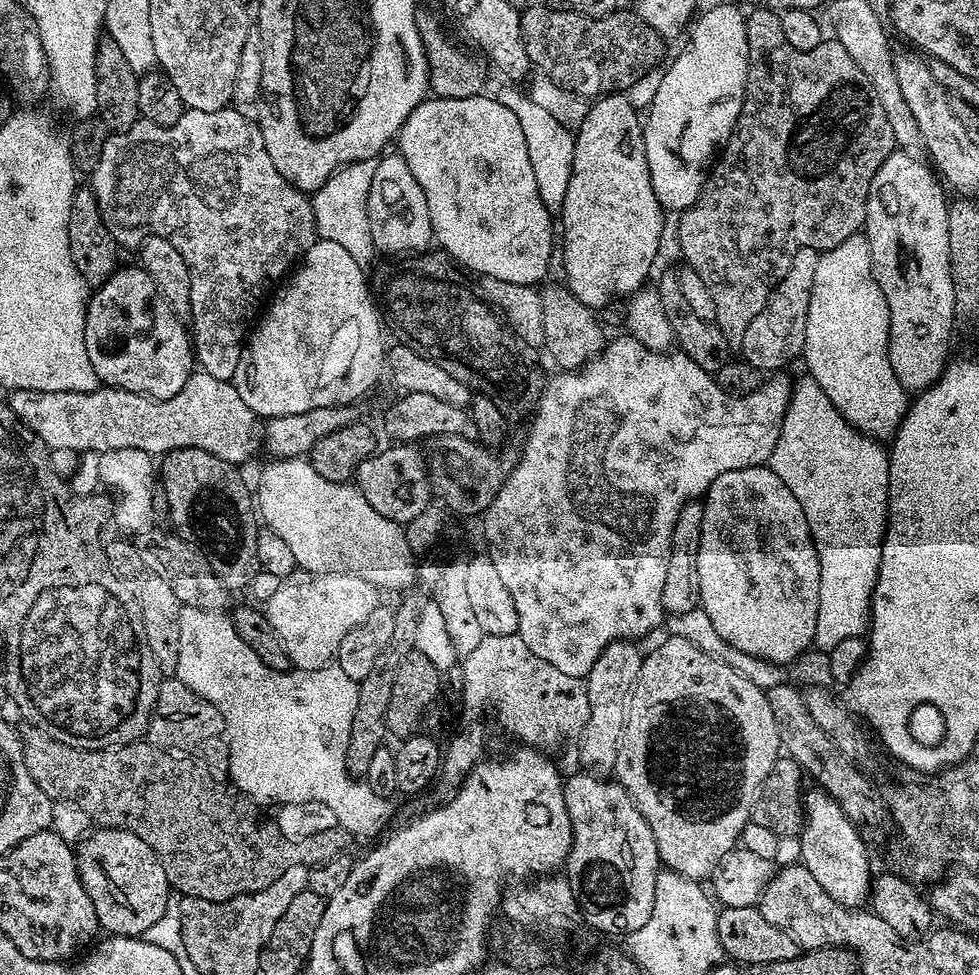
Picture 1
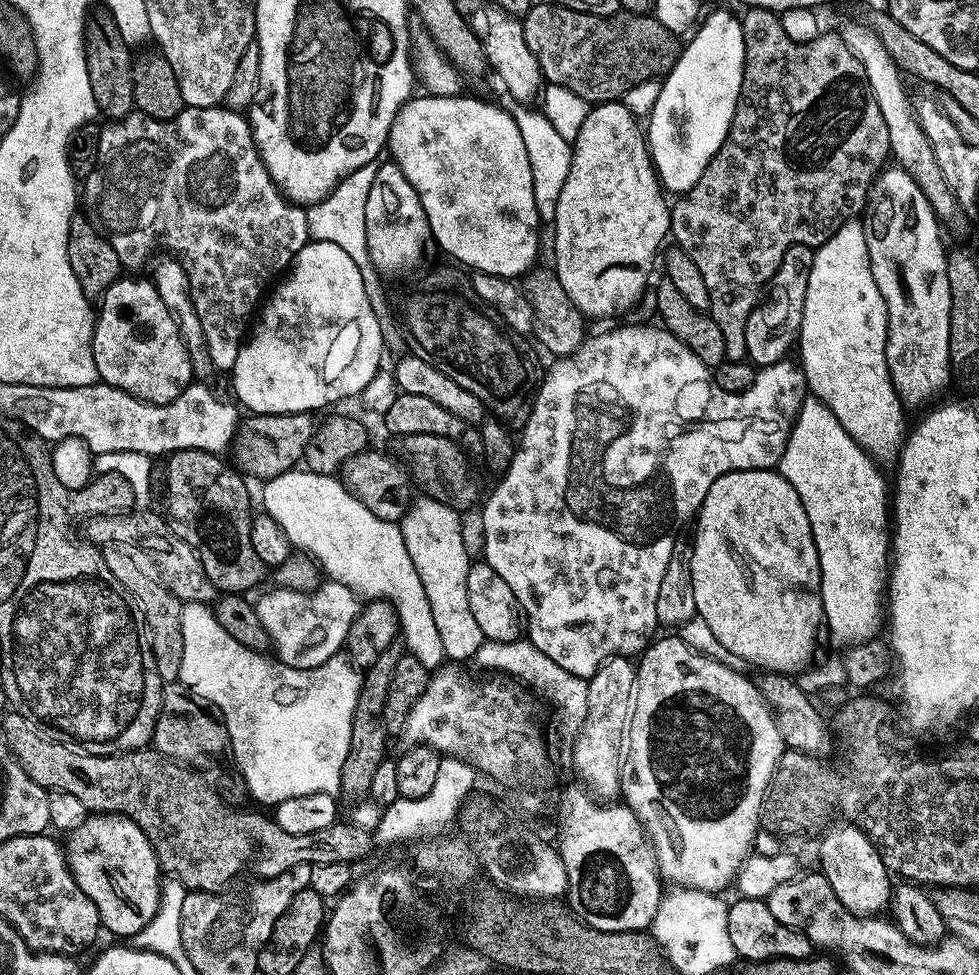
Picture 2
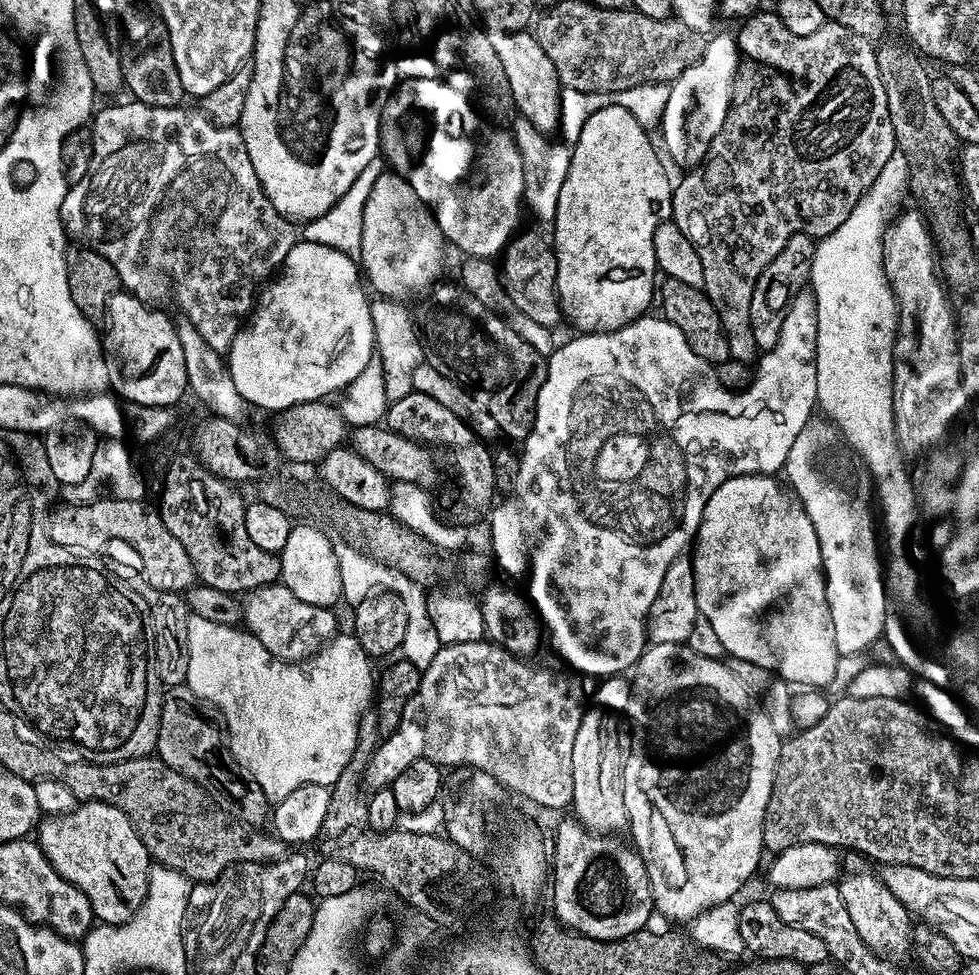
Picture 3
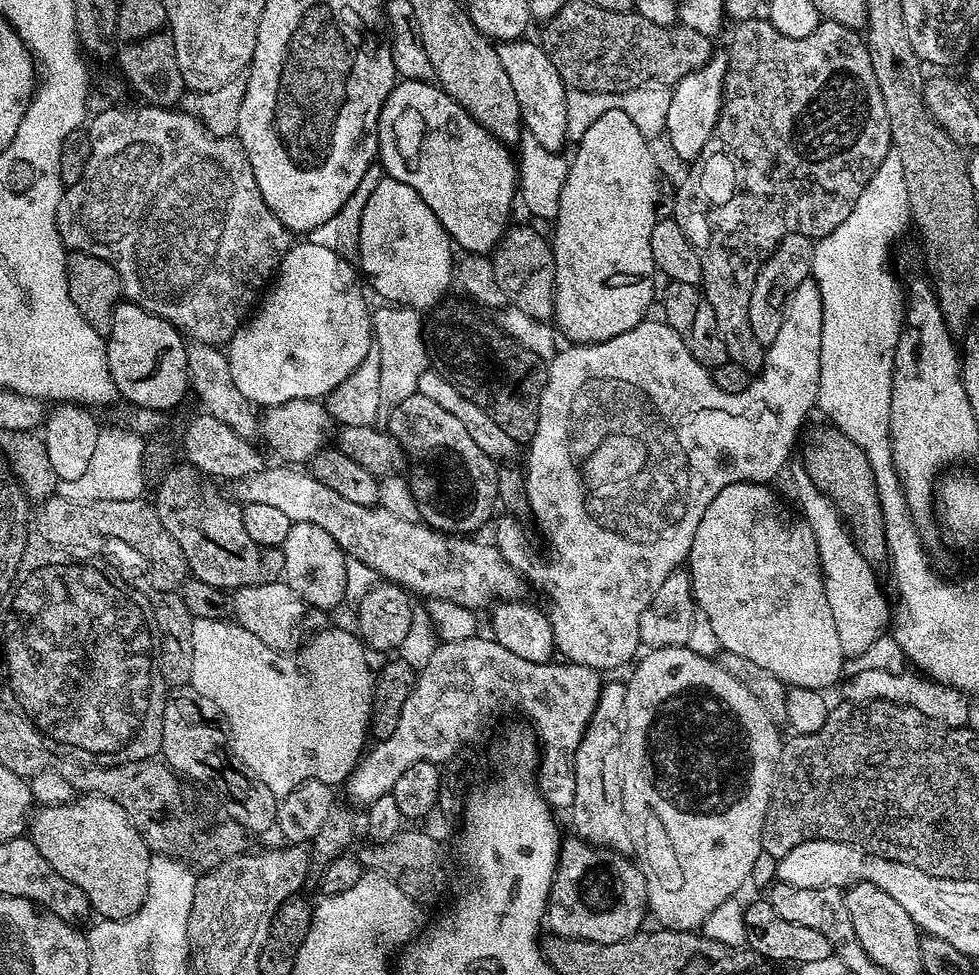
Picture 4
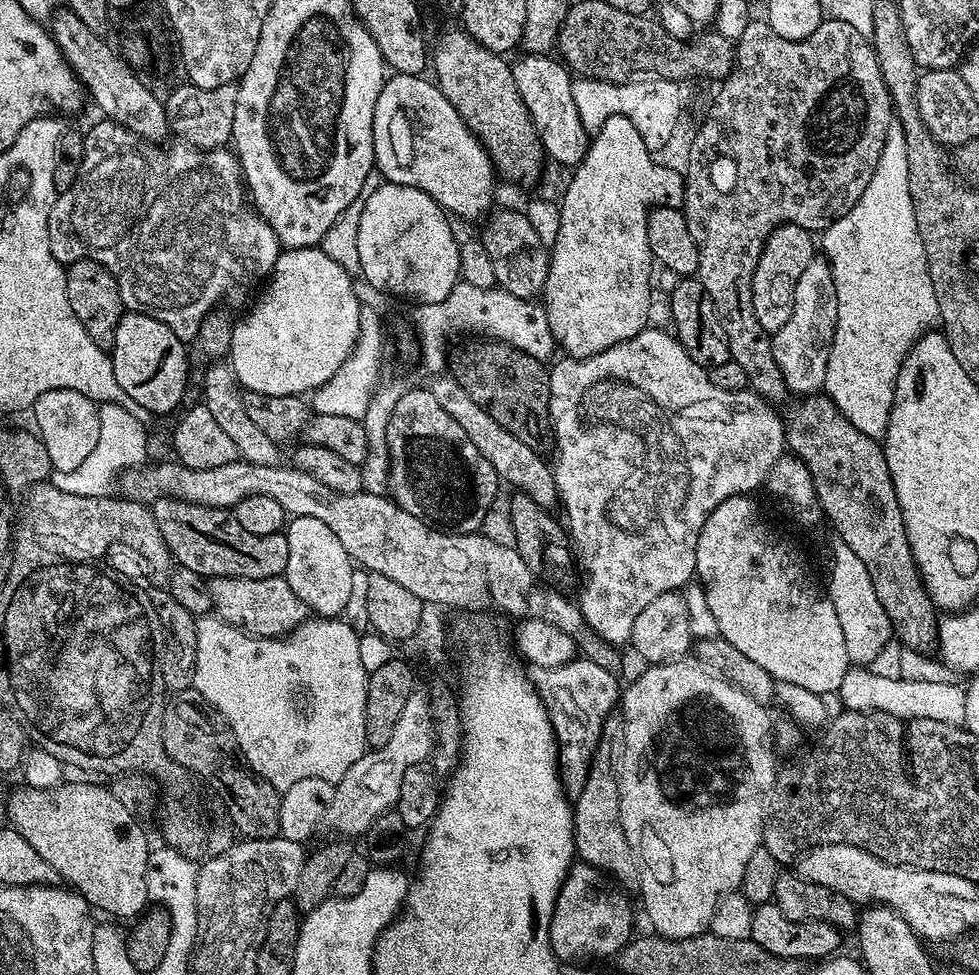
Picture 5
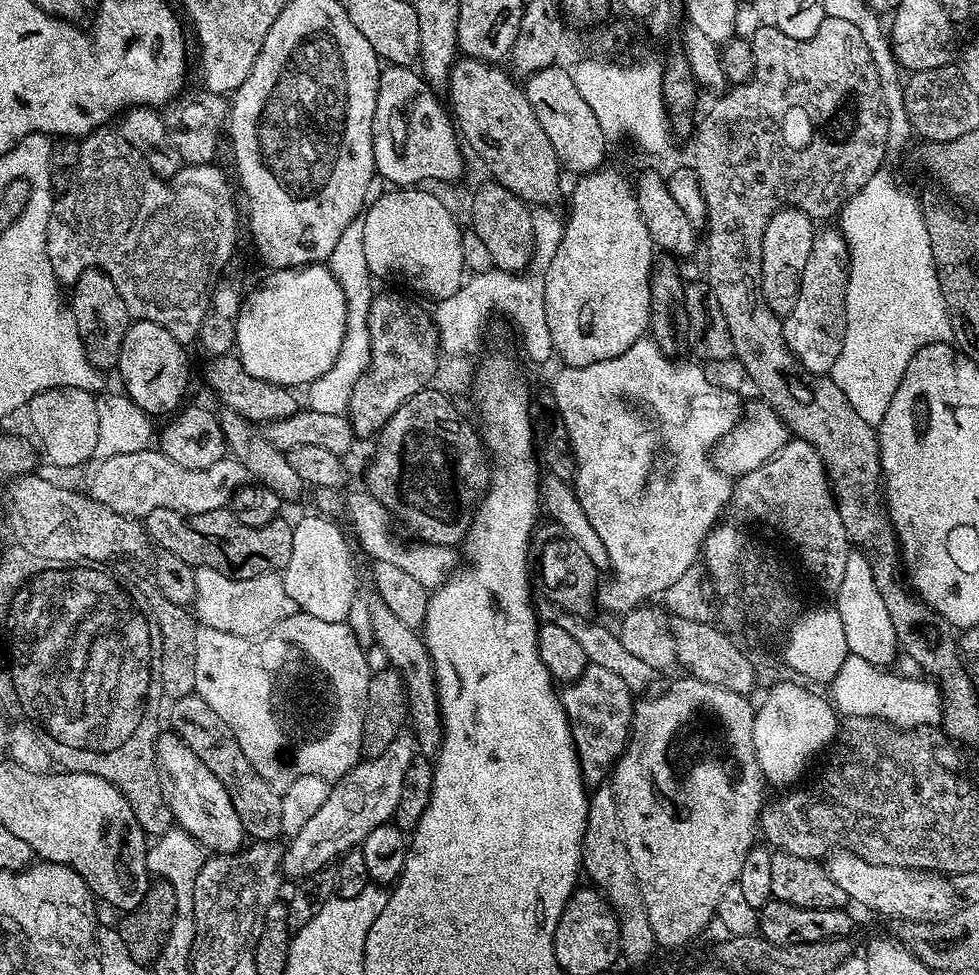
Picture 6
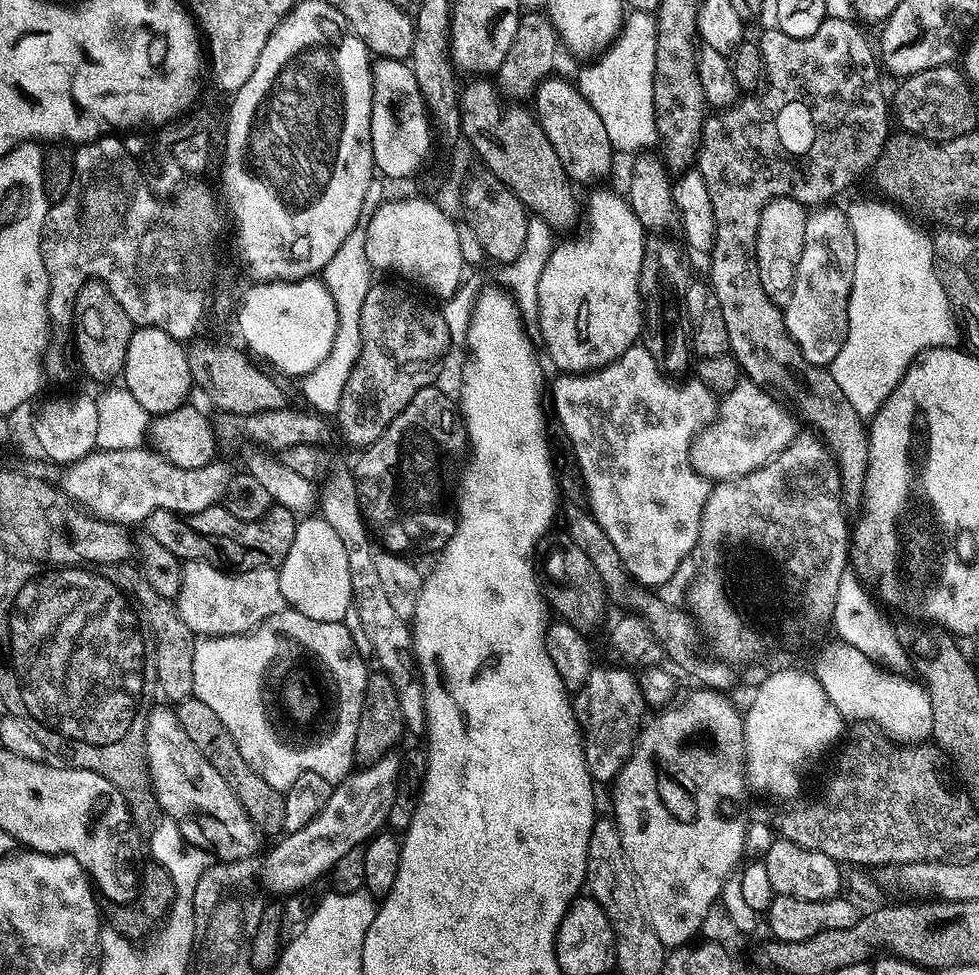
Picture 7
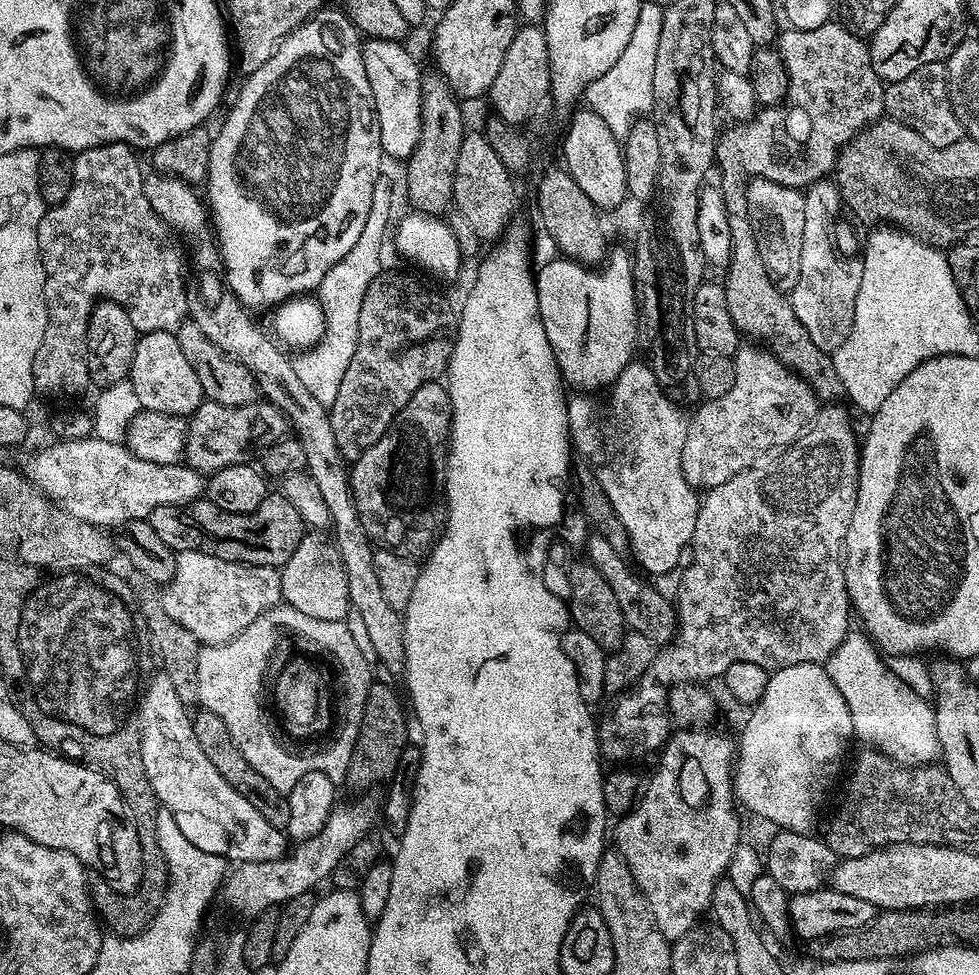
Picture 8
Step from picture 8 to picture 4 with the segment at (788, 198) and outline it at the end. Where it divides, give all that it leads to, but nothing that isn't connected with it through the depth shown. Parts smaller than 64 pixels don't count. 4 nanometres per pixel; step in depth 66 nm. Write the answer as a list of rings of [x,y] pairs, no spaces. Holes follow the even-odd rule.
[[[803,231],[792,232],[782,238],[782,242],[778,242],[774,251],[761,263],[754,282],[754,294],[750,294],[750,330],[754,330],[754,338],[758,338],[760,344],[767,346],[774,342],[774,338],[778,338],[788,295],[803,280],[809,279],[813,247],[814,240],[811,235]]]

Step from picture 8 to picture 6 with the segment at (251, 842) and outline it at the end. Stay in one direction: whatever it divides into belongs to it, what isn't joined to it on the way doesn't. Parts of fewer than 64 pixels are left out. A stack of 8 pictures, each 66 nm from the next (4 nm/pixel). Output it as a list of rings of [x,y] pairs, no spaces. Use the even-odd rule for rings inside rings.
[[[164,730],[159,733],[156,763],[160,766],[164,798],[172,811],[173,821],[201,849],[212,854],[227,854],[245,847],[246,833],[238,818],[238,810],[234,810],[234,802],[230,802],[230,794],[226,794],[222,782],[206,770],[206,762],[202,762],[202,758],[198,758],[198,754],[194,754],[194,750],[190,750],[190,746],[186,746],[175,732]]]

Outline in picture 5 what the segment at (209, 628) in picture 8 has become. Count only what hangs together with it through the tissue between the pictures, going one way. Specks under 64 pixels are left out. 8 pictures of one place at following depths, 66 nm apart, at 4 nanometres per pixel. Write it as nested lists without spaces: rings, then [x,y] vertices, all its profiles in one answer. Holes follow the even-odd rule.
[[[217,576],[208,585],[212,595],[212,606],[215,615],[233,628],[241,628],[250,636],[279,638],[287,636],[299,624],[309,619],[310,611],[294,594],[284,576],[274,578],[234,578],[233,576]]]

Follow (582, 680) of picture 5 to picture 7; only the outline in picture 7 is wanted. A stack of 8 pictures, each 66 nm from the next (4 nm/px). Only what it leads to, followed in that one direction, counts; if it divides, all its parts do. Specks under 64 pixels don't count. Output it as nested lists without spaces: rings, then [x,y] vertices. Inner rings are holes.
[[[595,667],[588,676],[587,683],[577,691],[573,699],[576,719],[581,732],[584,733],[587,768],[593,781],[598,784],[611,783],[632,755],[632,749],[639,740],[648,712],[648,705],[640,692],[626,694],[627,671],[623,667],[615,667]]]

